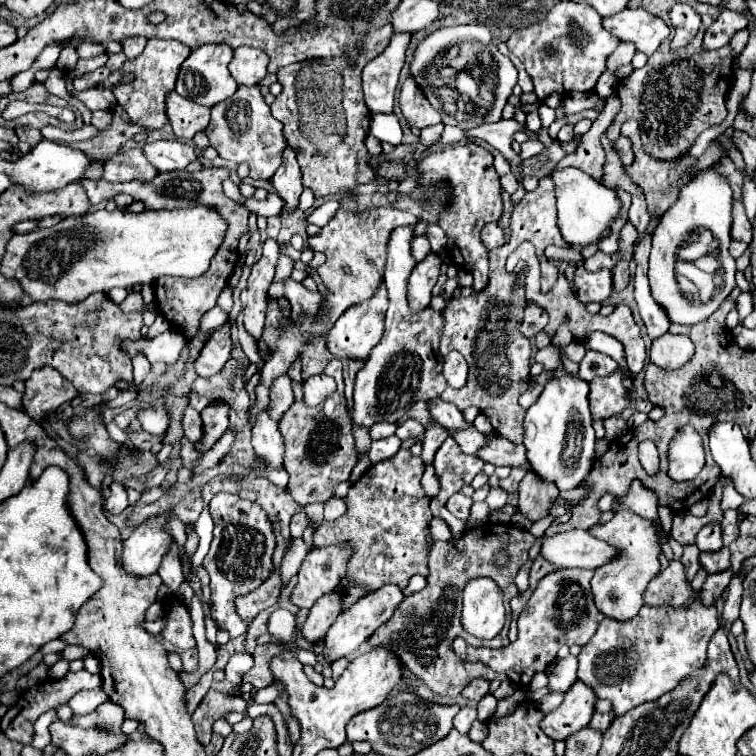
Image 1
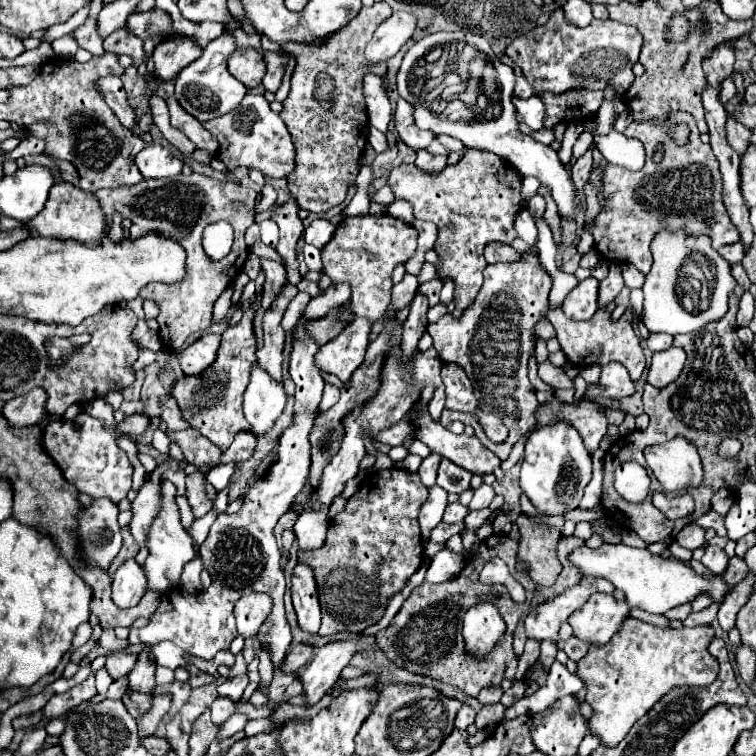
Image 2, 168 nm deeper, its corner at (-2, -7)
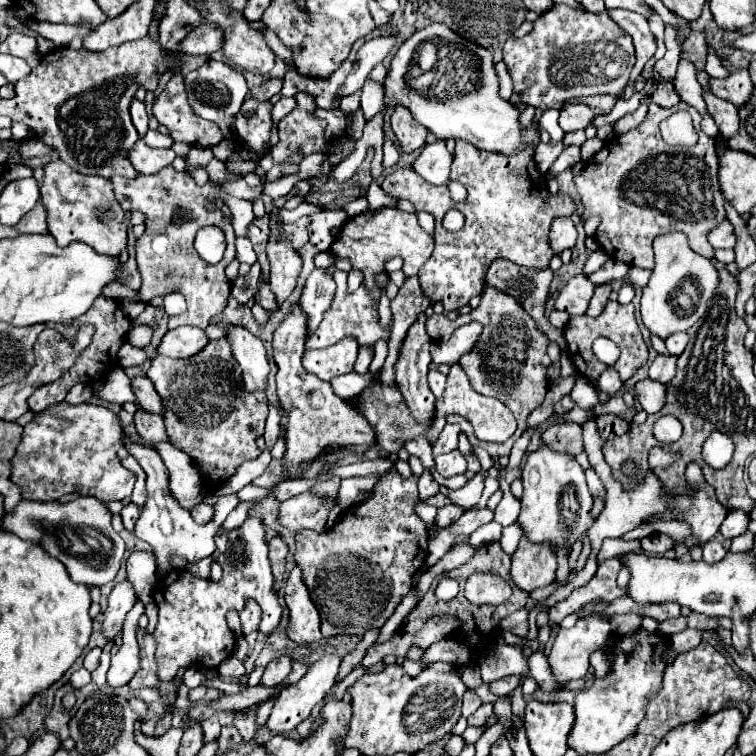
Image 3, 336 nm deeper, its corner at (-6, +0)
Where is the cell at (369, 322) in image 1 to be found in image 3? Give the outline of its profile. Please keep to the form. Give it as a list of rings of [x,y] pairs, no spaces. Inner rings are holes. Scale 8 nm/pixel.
[[[343,338],[337,344],[323,348],[323,350],[305,350],[303,368],[309,374],[329,382],[331,378],[353,370],[357,350],[359,346],[355,344],[353,338]]]

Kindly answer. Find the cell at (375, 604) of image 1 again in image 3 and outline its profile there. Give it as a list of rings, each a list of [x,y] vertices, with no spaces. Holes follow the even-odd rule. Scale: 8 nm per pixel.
[[[333,654],[331,656],[323,656],[321,660],[313,662],[311,668],[309,668],[309,672],[299,682],[289,684],[287,688],[281,690],[281,694],[279,694],[279,698],[277,698],[277,702],[275,702],[273,710],[271,710],[271,716],[269,716],[269,720],[267,720],[265,726],[273,734],[287,734],[293,728],[297,728],[297,724],[301,724],[311,714],[313,706],[319,704],[325,698],[325,694],[331,690],[331,686],[335,684],[335,676],[339,672],[339,664],[341,664],[341,658],[333,656]]]

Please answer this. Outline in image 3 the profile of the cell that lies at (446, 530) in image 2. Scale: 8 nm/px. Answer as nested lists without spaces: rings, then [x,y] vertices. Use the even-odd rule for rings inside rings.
[[[488,477],[484,480],[484,489],[483,494],[480,499],[482,499],[481,502],[479,502],[478,507],[483,508],[486,507],[486,504],[489,500],[489,498],[493,495],[493,493],[499,489],[499,481],[497,478],[491,478]]]

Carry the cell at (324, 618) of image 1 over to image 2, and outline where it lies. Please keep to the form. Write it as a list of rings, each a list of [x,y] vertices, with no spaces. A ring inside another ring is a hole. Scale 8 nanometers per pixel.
[[[299,643],[299,645],[295,645],[295,647],[291,649],[291,653],[287,655],[287,659],[285,659],[283,671],[285,671],[285,673],[297,671],[301,665],[305,665],[305,663],[311,659],[313,651],[315,651],[315,647],[309,645],[309,643]]]

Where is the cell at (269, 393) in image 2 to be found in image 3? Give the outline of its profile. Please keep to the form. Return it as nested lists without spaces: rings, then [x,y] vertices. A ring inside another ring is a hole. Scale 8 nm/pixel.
[[[217,322],[217,326],[225,330],[225,338],[231,344],[231,352],[243,370],[243,382],[247,390],[263,390],[265,378],[269,374],[269,362],[263,342],[243,326],[227,322]]]

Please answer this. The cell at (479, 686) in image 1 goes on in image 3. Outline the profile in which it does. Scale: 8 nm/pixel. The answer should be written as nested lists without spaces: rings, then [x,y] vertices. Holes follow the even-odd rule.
[[[507,676],[507,678],[501,678],[501,680],[495,680],[493,684],[489,684],[491,686],[491,692],[495,694],[495,696],[509,696],[517,686],[519,686],[519,682],[521,682],[521,676]]]

